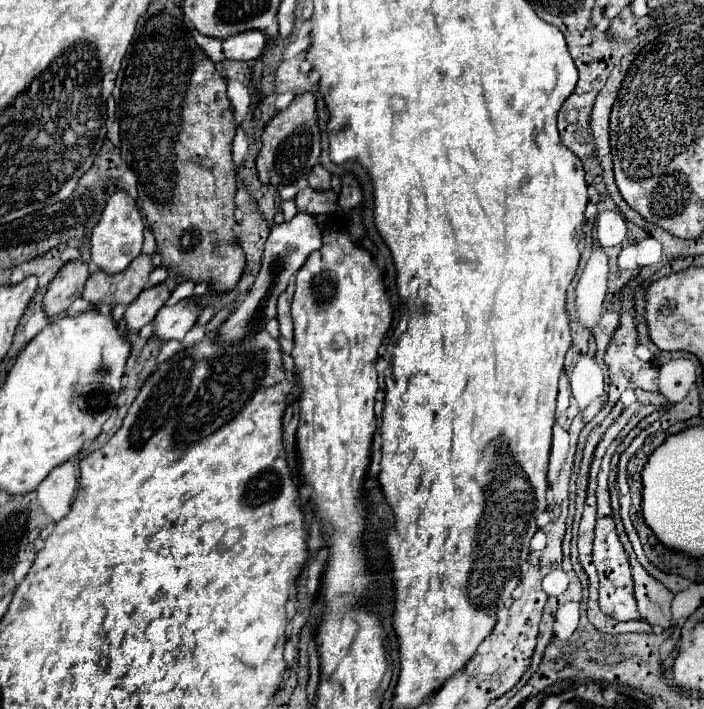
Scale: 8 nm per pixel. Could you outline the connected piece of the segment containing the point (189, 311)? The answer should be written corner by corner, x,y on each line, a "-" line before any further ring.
183,299
173,307
161,307
155,321
153,321
153,335
159,341
177,339
181,341
185,333
195,325
197,321
197,305
193,299

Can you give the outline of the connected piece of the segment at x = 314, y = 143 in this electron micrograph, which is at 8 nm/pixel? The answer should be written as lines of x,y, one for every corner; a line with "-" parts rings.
303,93
291,101
291,105
277,113
265,127
261,135
261,151
257,155
257,173
263,185
297,185
299,189
307,187
309,171
319,163
321,153
321,135
315,117
315,97

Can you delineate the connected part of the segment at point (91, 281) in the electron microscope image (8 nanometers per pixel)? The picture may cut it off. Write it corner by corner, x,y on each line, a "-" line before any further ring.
139,255
131,265
117,275
105,275
97,271
91,275
83,289
83,299
91,303
91,307
99,305
129,305
143,291
145,281
153,269
151,255

